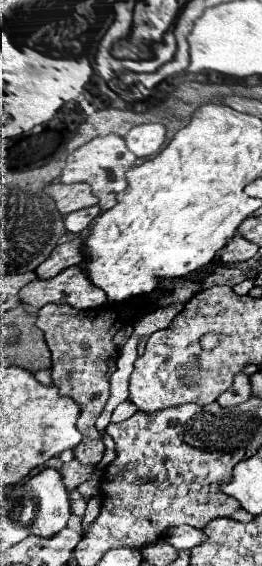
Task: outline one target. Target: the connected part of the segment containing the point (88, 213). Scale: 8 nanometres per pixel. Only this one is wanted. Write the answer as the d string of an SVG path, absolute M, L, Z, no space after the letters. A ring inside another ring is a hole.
M91 206L91 208L81 208L81 210L75 210L71 214L65 216L65 228L73 234L79 234L83 232L93 220L95 216L101 214L101 208L99 206Z

